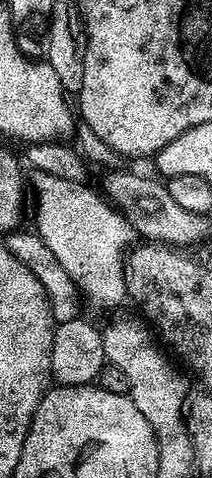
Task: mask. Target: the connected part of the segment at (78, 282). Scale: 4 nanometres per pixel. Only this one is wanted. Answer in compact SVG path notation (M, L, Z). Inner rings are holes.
M33 174L30 179L30 187L36 190L36 234L46 241L46 249L54 253L54 257L60 259L62 269L70 273L70 281L74 281L77 292L92 307L100 311L111 312L119 308L120 302L128 299L128 290L124 280L124 261L126 252L133 246L134 232L126 221L126 217L120 214L99 190L88 188L87 182L66 181L66 177L50 177L49 175Z

